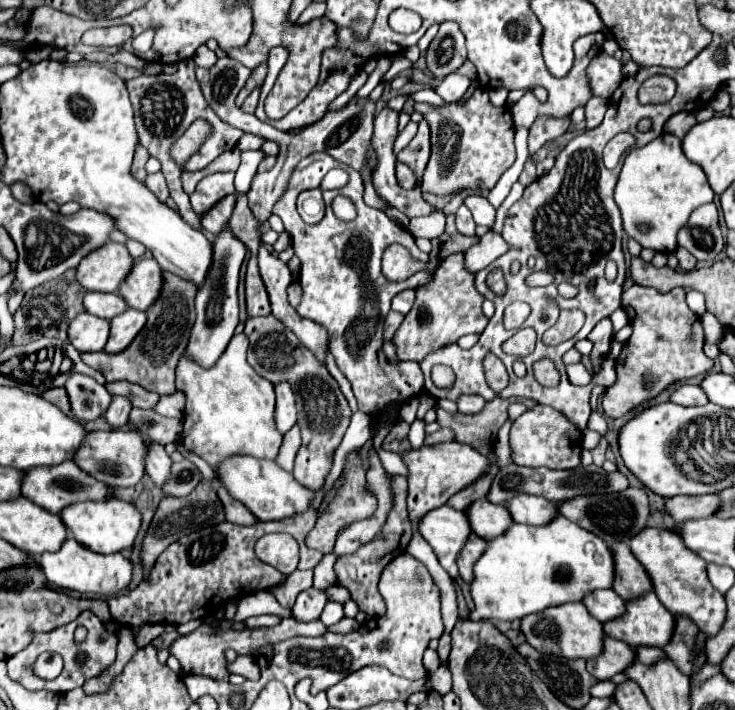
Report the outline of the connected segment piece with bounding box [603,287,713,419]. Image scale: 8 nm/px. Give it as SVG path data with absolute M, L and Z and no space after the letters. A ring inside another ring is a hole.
M631 287L623 293L623 309L629 315L633 335L617 359L617 381L603 395L603 411L613 419L655 399L671 383L705 375L713 369L713 361L703 353L701 319L687 307L683 287L669 293L659 293L651 287Z

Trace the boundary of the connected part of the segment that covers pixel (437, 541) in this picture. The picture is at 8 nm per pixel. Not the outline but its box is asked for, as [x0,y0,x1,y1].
[419,505,473,579]

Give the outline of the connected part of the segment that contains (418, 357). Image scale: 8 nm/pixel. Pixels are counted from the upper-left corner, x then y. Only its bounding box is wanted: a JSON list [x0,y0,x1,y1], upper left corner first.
[393,253,489,361]

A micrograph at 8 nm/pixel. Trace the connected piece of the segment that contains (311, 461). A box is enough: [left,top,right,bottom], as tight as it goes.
[245,317,351,491]

